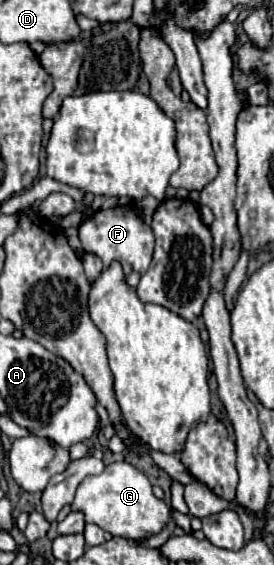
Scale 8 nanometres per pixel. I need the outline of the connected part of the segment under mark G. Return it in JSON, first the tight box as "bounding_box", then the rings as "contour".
{"bounding_box":[72,461,170,539],"contour":[[[126,461],[112,463],[100,475],[86,477],[76,489],[72,509],[82,511],[86,515],[86,523],[94,523],[110,535],[122,539],[144,539],[156,535],[170,521],[168,505],[154,497],[146,475]]]}

